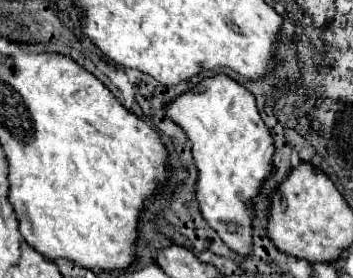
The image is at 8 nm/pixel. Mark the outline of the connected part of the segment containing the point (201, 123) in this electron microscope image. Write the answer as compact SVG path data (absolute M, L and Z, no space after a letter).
M215 75L203 79L191 91L181 93L165 107L165 115L185 131L187 139L193 143L193 161L197 167L197 187L195 201L203 219L219 233L221 241L239 255L247 255L251 251L251 197L259 191L261 183L271 173L271 157L273 157L273 139L259 117L255 95L245 89L241 83L231 79L229 75Z

